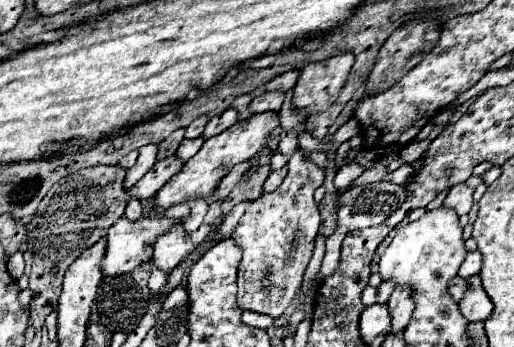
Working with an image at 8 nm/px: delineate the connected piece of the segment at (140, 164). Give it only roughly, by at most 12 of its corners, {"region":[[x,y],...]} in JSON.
{"region":[[157,144],[139,148],[135,166],[127,170],[129,190],[157,162]]}

